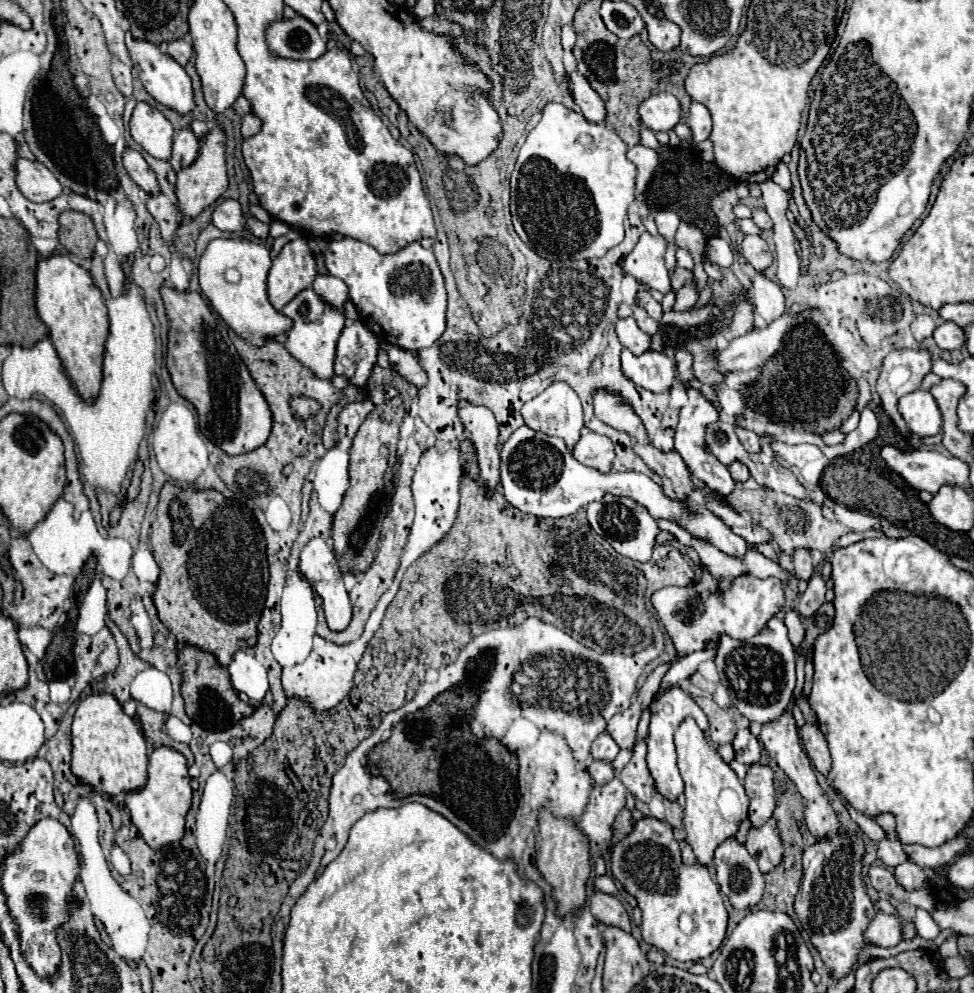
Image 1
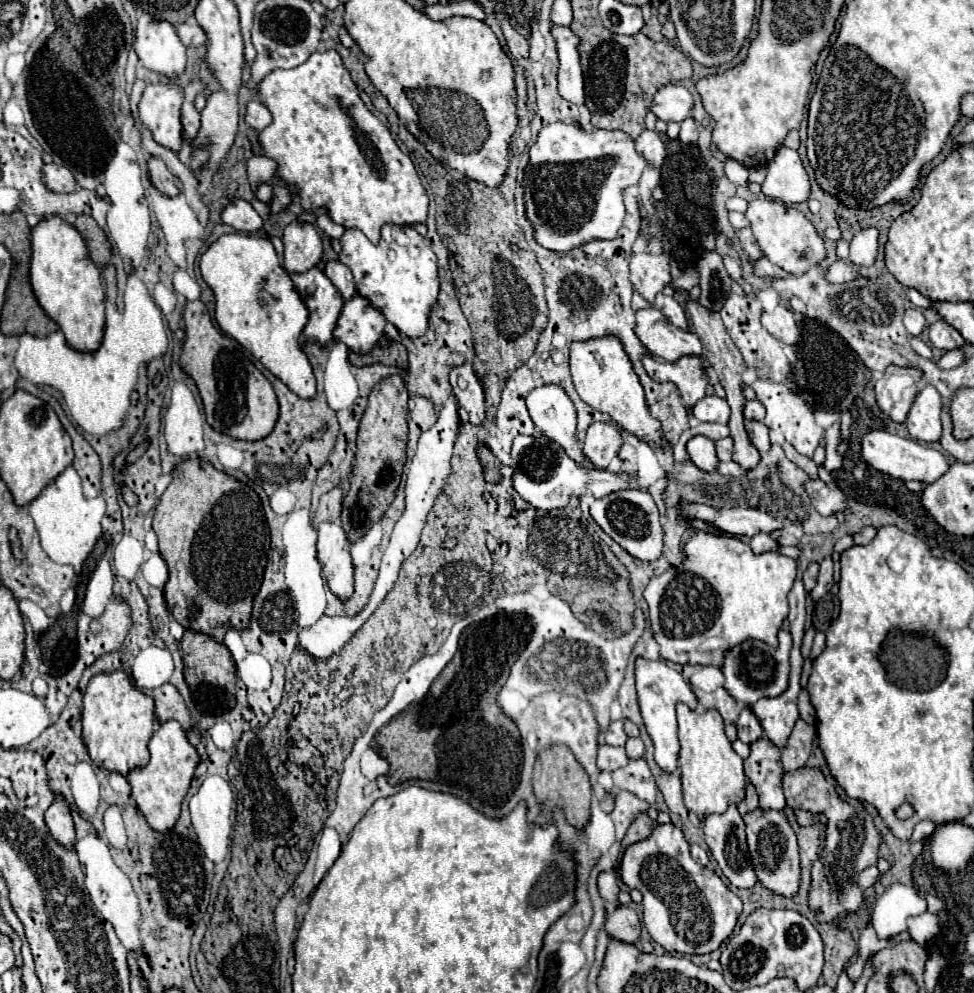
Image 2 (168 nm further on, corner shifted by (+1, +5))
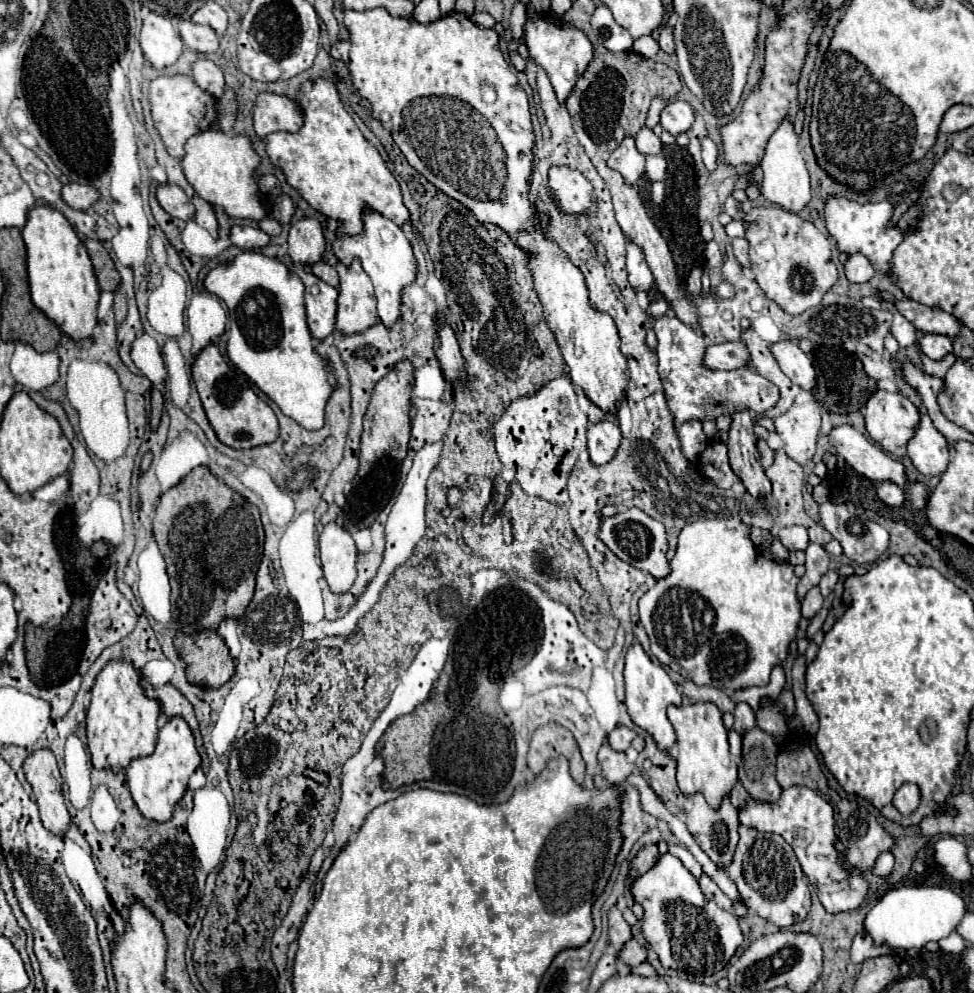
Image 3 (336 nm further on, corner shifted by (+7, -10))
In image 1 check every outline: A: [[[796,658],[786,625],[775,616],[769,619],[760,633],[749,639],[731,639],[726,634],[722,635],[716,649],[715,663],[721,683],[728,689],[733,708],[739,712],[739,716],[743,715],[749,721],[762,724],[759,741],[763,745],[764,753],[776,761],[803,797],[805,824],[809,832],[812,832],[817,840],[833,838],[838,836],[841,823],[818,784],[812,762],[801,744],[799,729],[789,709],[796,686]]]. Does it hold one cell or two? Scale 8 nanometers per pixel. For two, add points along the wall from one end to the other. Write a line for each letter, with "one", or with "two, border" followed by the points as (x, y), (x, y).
A: two, border (789, 709), (774, 720), (762, 724)

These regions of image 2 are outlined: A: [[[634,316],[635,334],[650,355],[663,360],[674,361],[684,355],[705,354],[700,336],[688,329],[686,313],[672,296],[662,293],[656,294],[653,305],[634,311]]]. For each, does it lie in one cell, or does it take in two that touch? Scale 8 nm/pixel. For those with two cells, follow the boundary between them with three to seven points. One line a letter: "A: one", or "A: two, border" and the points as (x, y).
A: two, border (650, 306), (654, 307), (672, 325), (688, 329)

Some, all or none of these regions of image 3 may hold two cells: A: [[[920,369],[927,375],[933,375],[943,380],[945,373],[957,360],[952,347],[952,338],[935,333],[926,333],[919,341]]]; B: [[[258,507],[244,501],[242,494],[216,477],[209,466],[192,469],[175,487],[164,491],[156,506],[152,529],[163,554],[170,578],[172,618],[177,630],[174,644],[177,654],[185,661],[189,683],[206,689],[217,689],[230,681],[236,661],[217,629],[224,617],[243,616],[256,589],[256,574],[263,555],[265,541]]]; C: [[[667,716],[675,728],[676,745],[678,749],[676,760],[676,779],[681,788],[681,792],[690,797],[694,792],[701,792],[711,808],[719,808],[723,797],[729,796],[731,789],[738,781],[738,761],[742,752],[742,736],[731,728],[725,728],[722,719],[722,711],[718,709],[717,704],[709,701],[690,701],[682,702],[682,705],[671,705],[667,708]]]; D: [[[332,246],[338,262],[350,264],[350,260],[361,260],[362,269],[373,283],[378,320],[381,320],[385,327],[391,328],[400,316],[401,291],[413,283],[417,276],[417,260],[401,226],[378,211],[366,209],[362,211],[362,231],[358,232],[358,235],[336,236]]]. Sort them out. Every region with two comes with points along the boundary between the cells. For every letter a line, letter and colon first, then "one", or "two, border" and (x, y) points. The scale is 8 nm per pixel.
A: two, border (920, 352), (922, 351), (935, 360), (940, 359), (945, 354), (952, 353)
B: two, border (216, 630), (201, 628), (193, 634), (177, 632)
C: two, border (728, 730), (726, 733), (726, 741), (729, 746), (728, 751), (736, 759)
D: one

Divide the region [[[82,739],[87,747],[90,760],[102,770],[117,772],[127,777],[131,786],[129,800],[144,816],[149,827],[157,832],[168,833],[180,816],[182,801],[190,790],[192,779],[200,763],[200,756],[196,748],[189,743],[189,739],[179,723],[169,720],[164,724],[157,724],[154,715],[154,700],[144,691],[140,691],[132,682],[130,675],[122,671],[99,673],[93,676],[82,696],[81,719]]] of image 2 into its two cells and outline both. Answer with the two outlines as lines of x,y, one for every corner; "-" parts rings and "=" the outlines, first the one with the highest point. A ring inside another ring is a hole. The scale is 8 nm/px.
122,671
99,673
93,676
82,696
81,719
82,739
87,747
90,760
102,770
117,772
127,777
135,768
144,768
150,760
149,741
157,729
154,715
154,700
140,691
132,682
130,675
=
175,720
157,724
148,749
150,760
147,765
144,768
135,768
127,776
131,786
129,800
135,800
132,802
133,806
144,816
149,827
157,832
168,833
179,819
180,807
196,775
200,756

